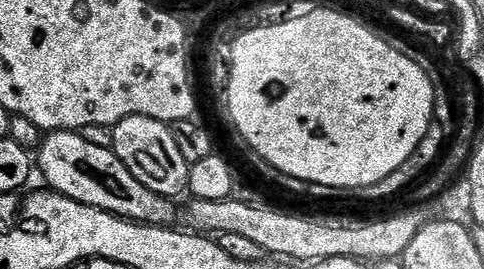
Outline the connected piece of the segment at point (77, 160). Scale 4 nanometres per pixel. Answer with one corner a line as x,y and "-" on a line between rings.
51,131
42,138
35,159
39,164
39,171
41,167
49,182
46,184
61,195
71,197
88,207
103,209
120,219
172,228
177,223
178,204
147,189
147,185
143,185
143,181
139,181
131,173
131,169
123,165
123,161
119,161
112,149
106,144
104,147
101,143
92,143
87,136
88,134
79,131

